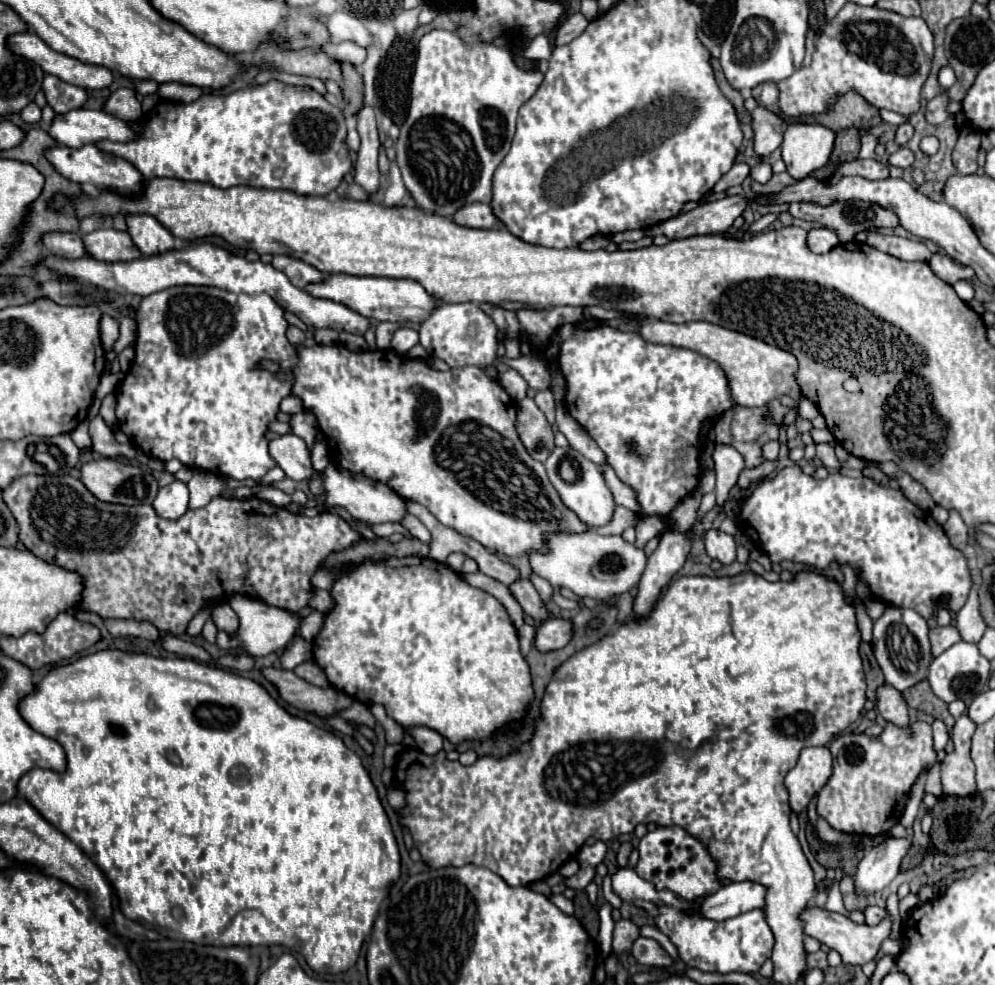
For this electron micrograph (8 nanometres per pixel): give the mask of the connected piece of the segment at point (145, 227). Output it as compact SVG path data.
M127 215L127 231L143 255L157 255L173 249L175 241L167 227L163 227L153 215Z

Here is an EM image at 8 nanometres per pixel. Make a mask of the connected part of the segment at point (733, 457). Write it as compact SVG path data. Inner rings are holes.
M725 445L715 447L713 461L717 473L717 487L715 487L717 505L723 505L729 497L731 487L737 483L741 471L745 469L745 461L733 447L725 447Z

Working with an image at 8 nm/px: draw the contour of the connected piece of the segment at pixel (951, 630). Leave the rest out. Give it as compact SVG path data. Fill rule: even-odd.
M947 625L947 627L935 627L929 631L929 639L931 639L931 647L933 647L933 657L941 655L945 649L949 649L951 645L955 645L961 635L957 631L957 627Z

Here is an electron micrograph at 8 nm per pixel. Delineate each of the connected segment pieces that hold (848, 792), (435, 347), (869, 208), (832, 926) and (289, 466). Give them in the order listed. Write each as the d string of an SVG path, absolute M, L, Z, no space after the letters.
M923 721L911 723L909 729L899 729L887 723L887 727L879 737L867 737L865 733L845 733L835 737L829 749L833 753L833 775L829 783L823 787L823 791L819 793L817 815L823 817L833 829L839 829L845 833L865 833L865 835L887 833L901 819L905 801L909 797L909 789L915 783L921 769L925 765L931 767L935 763L931 725Z
M449 303L437 307L427 321L421 323L421 345L423 349L443 359L449 367L489 367L497 359L497 325L477 307L477 303Z
M835 201L835 205L791 203L789 211L793 217L817 221L827 229L833 229L839 235L841 243L851 241L859 231L869 231L873 227L893 229L899 225L897 213L865 201Z
M813 905L801 915L801 919L805 921L805 933L835 949L841 955L843 963L849 963L849 965L865 965L873 961L881 949L881 943L885 941L885 925L875 925L875 927L859 925L859 933L857 933L857 923L853 923L849 917L831 913Z
M281 435L279 439L273 439L269 443L269 453L293 481L309 481L311 477L319 477L323 481L323 473L313 469L311 451L301 437Z

